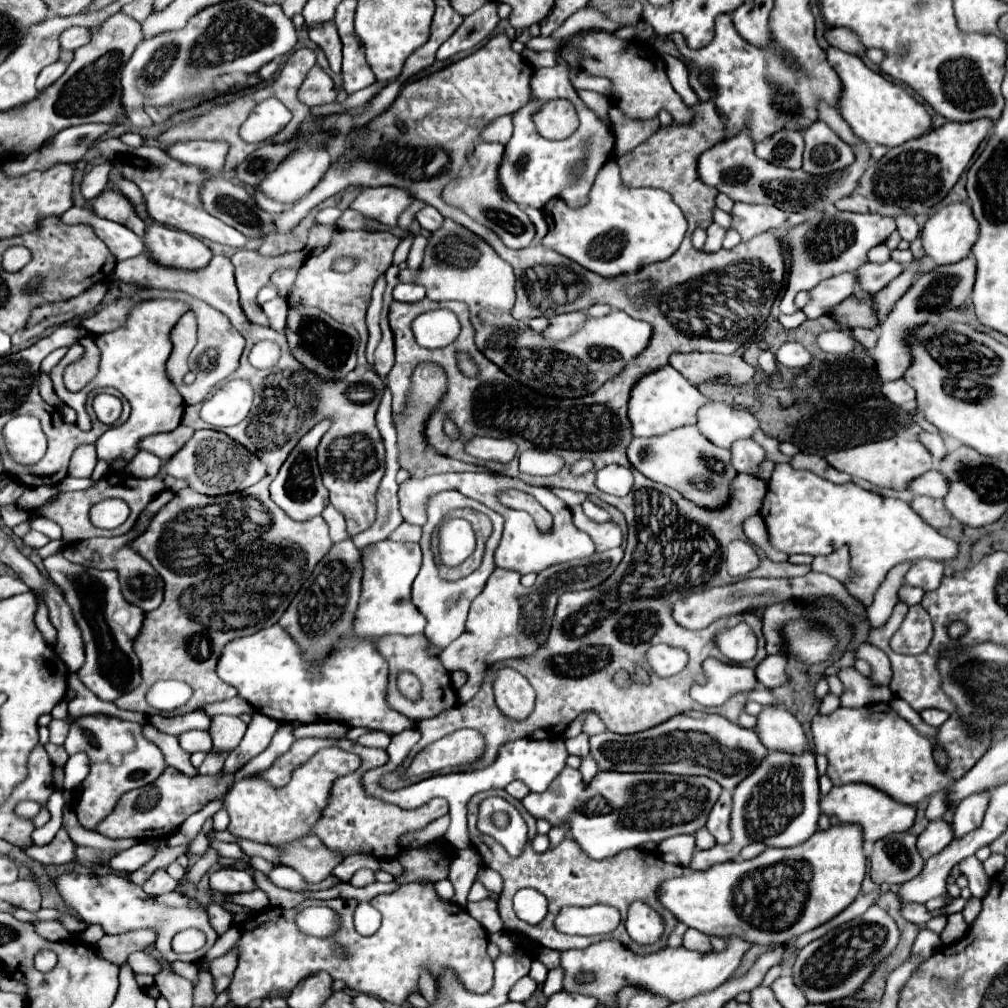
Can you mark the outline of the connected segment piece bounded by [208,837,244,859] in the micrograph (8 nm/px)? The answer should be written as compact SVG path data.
M208 837L208 843L210 843L212 849L218 851L220 857L234 857L234 859L242 859L244 857L242 849L238 845L234 845L234 843L222 843L222 841L214 839L214 837Z

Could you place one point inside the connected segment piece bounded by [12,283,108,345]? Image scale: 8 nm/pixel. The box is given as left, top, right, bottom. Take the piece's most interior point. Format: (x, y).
(45, 316)

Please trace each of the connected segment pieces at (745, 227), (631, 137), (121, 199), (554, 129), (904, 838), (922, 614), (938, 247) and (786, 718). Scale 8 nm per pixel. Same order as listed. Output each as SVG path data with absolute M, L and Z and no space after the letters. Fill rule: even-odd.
M734 203L730 215L732 229L736 229L744 241L752 239L758 233L776 229L786 219L786 215L772 205L748 205L748 203Z
M614 103L608 109L608 117L610 117L614 133L617 134L614 135L616 157L630 153L630 149L634 149L636 145L646 141L660 127L658 117L654 117L654 119L630 119Z
M104 189L98 197L88 201L90 207L94 209L94 213L102 219L110 219L116 221L128 229L132 229L136 235L144 235L144 221L138 217L134 205L118 191L114 189Z
M557 99L545 104L545 115L543 109L537 112L536 129L541 136L550 140L562 140L569 137L578 128L579 120L574 106L567 100Z
M892 833L874 843L870 855L870 879L874 883L906 883L922 871L922 857L916 851L916 837Z
M912 605L900 629L892 635L890 647L896 653L918 655L930 645L930 637L932 637L930 615L924 611L922 605Z
M952 203L936 211L922 229L922 245L924 251L934 259L936 265L952 265L962 261L970 255L970 249L974 241L978 239L978 221L972 215L972 209L968 203Z
M768 705L758 713L756 733L770 751L802 753L808 749L806 735L798 719L782 705Z

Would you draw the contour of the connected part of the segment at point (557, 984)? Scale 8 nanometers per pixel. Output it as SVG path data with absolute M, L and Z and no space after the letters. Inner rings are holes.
M560 967L552 969L552 971L548 973L546 983L544 983L544 995L550 997L550 995L562 991L562 981L564 981L564 969L560 969Z

